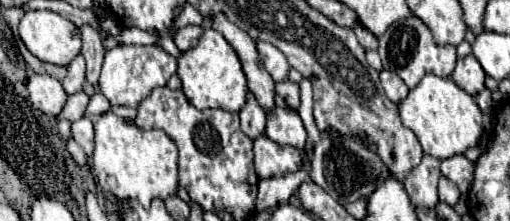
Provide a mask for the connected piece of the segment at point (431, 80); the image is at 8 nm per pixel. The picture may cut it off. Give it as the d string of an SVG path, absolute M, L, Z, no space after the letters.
M427 74L413 90L409 90L409 96L399 104L399 114L403 124L419 138L423 152L439 160L465 154L469 148L477 146L481 134L493 126L493 116L485 114L471 94L461 90L453 80L435 74Z

